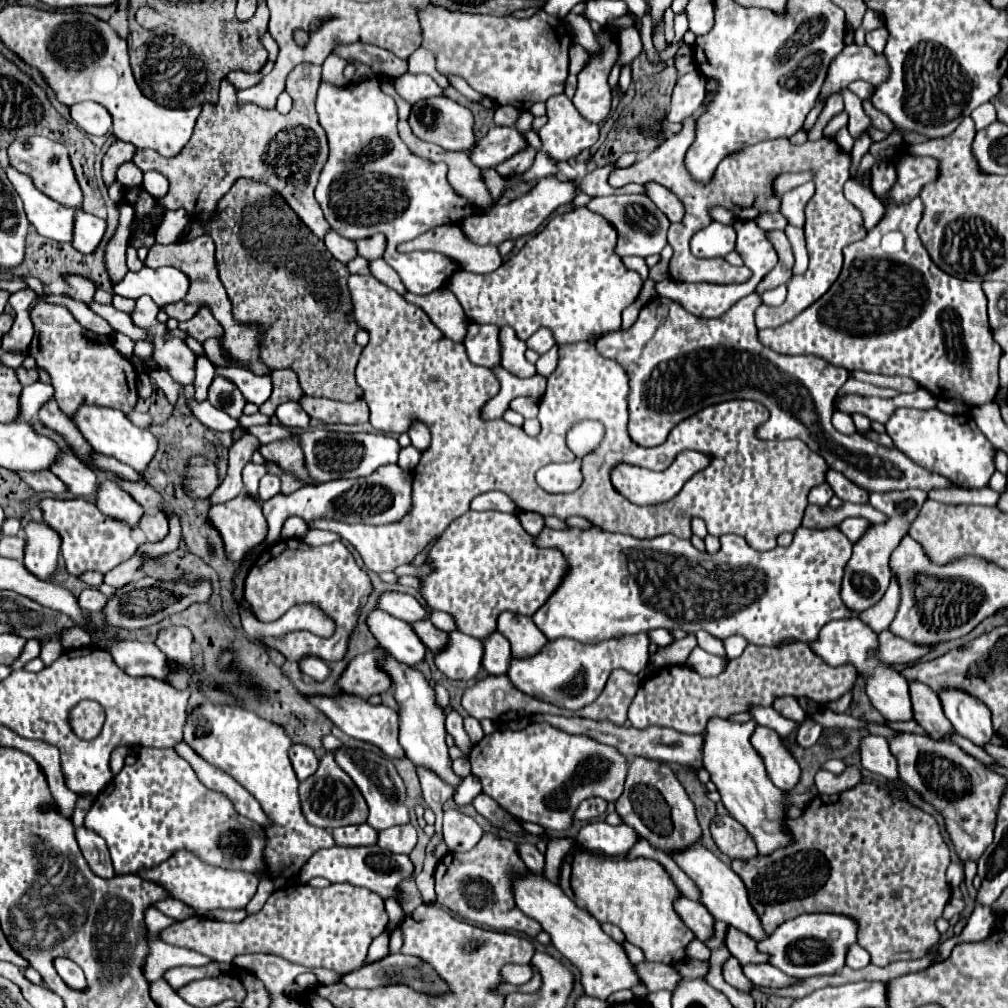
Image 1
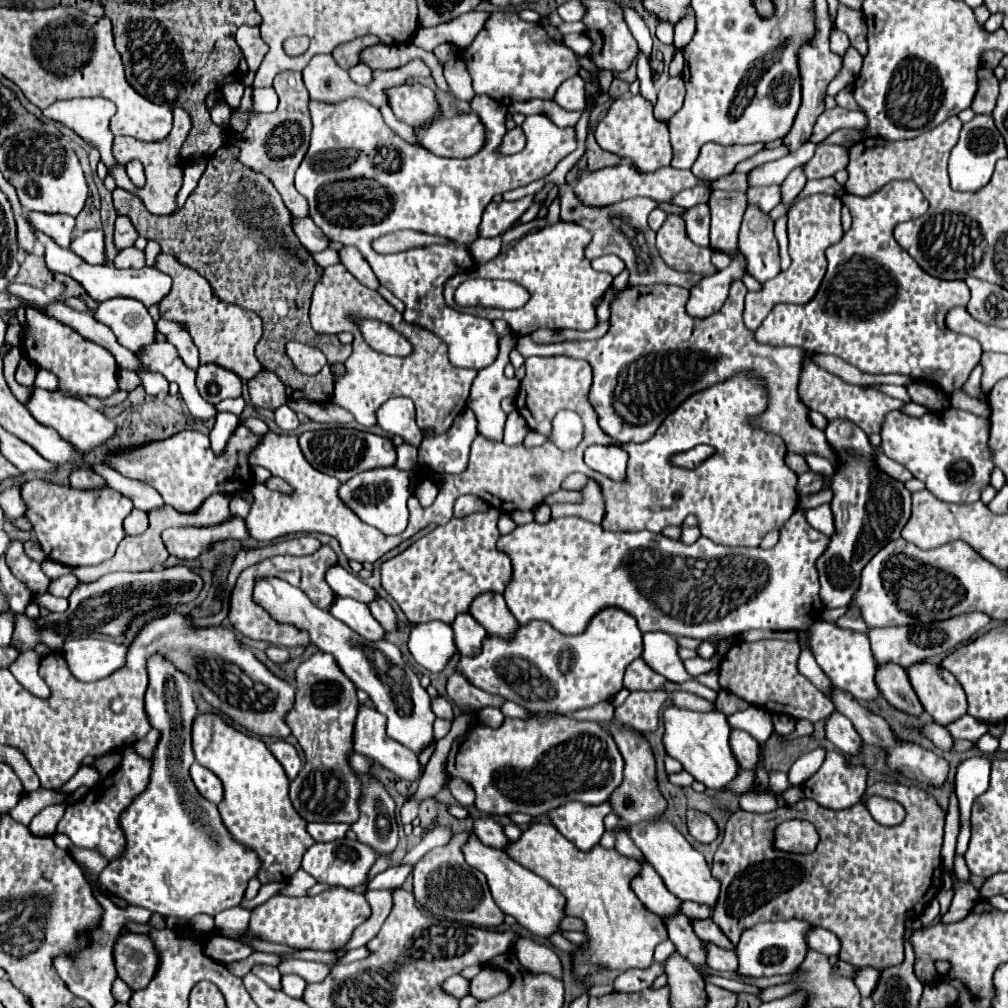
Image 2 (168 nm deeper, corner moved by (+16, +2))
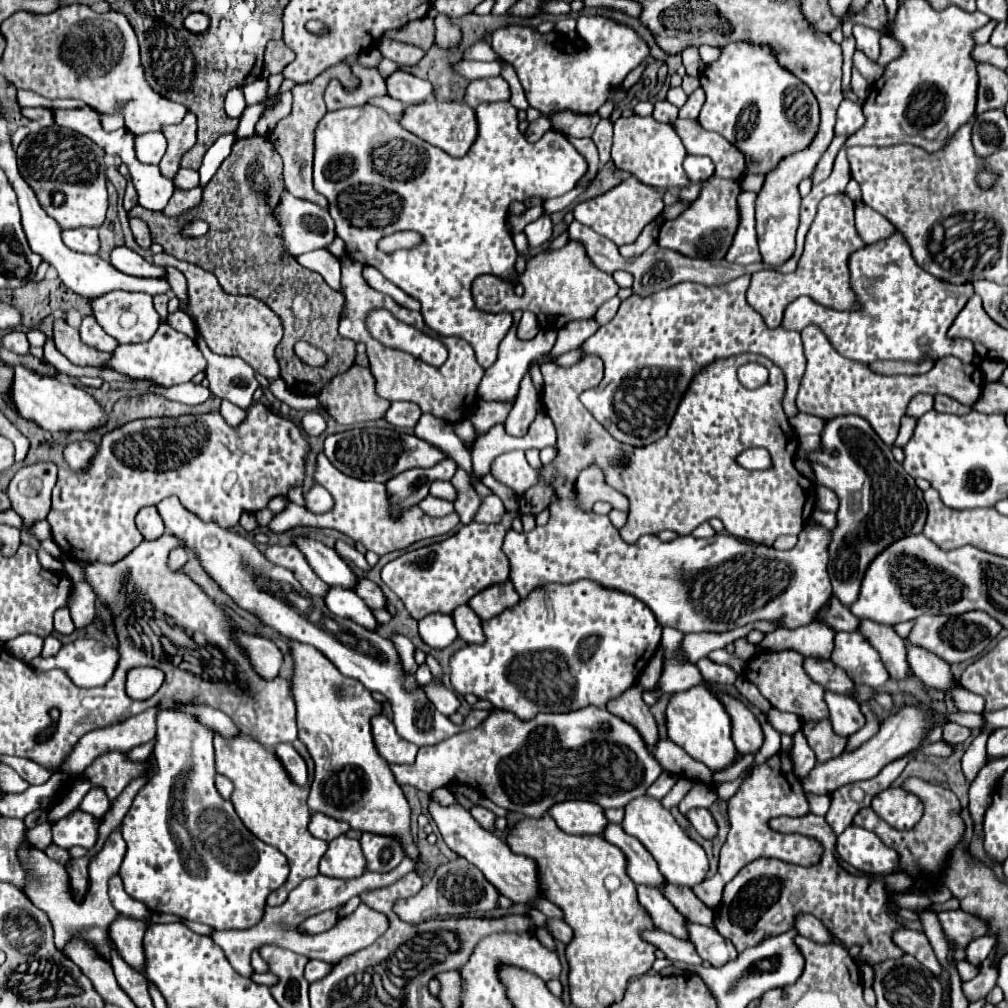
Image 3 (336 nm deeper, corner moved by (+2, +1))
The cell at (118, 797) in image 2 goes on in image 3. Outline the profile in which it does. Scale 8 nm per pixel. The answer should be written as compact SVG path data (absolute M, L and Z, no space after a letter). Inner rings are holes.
M76 810L52 826L54 844L60 848L66 848L66 850L72 846L82 846L82 848L90 850L90 848L94 848L94 844L98 840L100 824L102 824L100 818L94 818L92 814Z

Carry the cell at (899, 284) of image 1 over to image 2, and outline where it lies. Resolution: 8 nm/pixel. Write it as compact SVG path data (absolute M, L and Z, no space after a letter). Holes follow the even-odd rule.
M892 181L870 197L856 197L846 193L842 203L852 213L852 227L836 245L826 249L828 271L820 291L806 305L778 303L756 329L756 339L768 345L796 345L808 353L836 355L866 373L910 375L914 379L930 381L950 395L956 387L966 383L970 371L978 365L982 355L980 343L966 335L952 333L944 325L944 315L948 309L968 303L968 285L964 281L940 281L928 275L896 243L892 235L898 223L922 217L928 209L928 201L914 181Z

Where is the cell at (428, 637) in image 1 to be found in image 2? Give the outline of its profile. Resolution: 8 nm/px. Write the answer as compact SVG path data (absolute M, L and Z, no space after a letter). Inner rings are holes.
M376 597L374 601L368 603L368 607L370 607L372 617L374 617L386 631L396 631L396 615L394 615L392 607L390 607L384 599Z

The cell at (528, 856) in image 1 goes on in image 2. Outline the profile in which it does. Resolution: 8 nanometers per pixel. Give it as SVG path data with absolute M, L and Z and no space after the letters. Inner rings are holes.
M474 819L474 831L482 843L488 843L496 849L504 849L508 845L502 827L494 819Z

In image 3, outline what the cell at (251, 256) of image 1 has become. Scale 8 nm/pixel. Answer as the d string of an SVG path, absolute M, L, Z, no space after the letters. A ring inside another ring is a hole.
M238 138L232 146L232 154L220 164L218 172L204 186L202 202L198 208L178 216L166 218L162 212L150 212L136 204L128 218L140 218L148 224L152 242L158 242L164 252L174 256L176 260L184 260L196 264L204 270L214 272L220 286L228 294L250 294L260 298L272 312L276 312L282 320L284 336L276 348L276 358L280 364L280 378L294 394L318 394L330 378L344 372L354 364L356 344L338 336L338 318L342 310L344 298L338 290L330 288L318 272L310 272L300 266L294 256L282 252L282 228L278 228L278 220L274 220L274 208L278 206L278 198L284 192L282 180L282 158L274 150L268 138ZM186 220L206 220L208 232L206 236L186 238L182 236L182 224ZM252 240L254 240L254 272L252 272ZM294 296L304 296L312 306L312 316L300 320L292 310ZM298 340L306 340L312 346L320 348L328 356L328 364L322 368L312 368L304 364L294 354L294 344Z

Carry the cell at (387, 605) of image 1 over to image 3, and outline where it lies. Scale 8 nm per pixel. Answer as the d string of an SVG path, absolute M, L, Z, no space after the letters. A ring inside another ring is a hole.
M296 538L294 544L304 552L308 564L314 568L314 572L318 572L318 576L326 584L354 590L354 584L358 582L356 572L332 548L324 546L314 538Z

